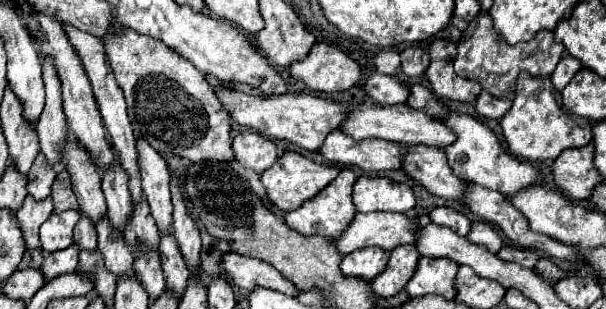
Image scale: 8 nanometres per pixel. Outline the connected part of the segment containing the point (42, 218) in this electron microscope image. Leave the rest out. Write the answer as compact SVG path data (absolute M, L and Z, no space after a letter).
M26 196L24 204L16 212L16 218L24 232L28 248L40 248L38 228L50 218L50 214L52 214L52 198L44 198L42 202L36 202L34 198Z

